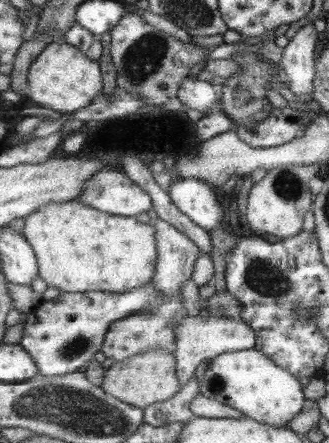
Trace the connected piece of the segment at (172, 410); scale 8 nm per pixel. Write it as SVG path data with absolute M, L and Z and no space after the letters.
M194 376L175 397L168 398L161 402L155 402L155 404L149 405L144 409L144 422L151 426L163 426L172 422L184 422L190 421L194 414L190 411L190 402L200 394L201 382L198 382L198 378Z

